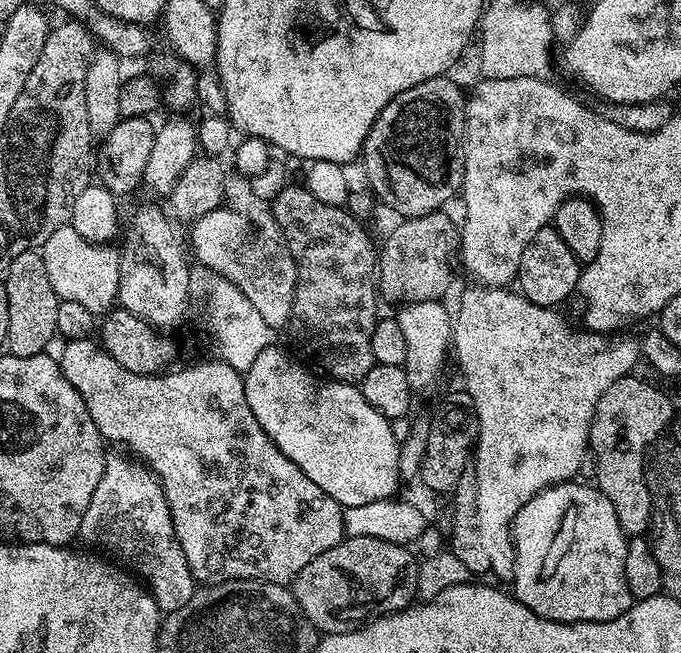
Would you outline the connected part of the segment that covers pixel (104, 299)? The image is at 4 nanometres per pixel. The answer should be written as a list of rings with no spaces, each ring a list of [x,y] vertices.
[[[70,226],[54,230],[44,244],[42,255],[46,274],[50,274],[50,286],[59,300],[78,302],[78,306],[86,306],[97,318],[110,312],[120,295],[120,254],[112,247],[111,243],[87,241]]]

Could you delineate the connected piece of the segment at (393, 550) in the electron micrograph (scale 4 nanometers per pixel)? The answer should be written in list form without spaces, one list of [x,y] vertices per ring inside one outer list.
[[[348,536],[340,540],[338,546],[330,546],[318,558],[310,558],[302,570],[292,577],[290,587],[296,605],[300,607],[300,615],[312,623],[313,628],[320,634],[342,634],[371,624],[379,616],[389,612],[400,612],[409,607],[417,599],[416,587],[420,565],[417,558],[411,556],[409,549],[403,544],[386,542],[378,538],[365,536]]]

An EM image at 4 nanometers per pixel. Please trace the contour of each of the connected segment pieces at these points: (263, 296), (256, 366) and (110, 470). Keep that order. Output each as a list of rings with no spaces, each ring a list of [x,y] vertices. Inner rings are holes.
[[[228,207],[215,208],[210,214],[191,221],[195,263],[238,285],[273,330],[283,329],[290,318],[296,289],[296,263],[286,246],[284,233],[275,226],[255,228],[242,213]]]
[[[276,347],[262,350],[248,371],[243,373],[246,402],[250,402],[250,410],[254,418],[258,418],[258,426],[266,430],[278,450],[286,454],[286,458],[290,458],[290,462],[294,462],[294,466],[298,466],[298,470],[302,470],[302,474],[314,482],[314,486],[330,494],[330,498],[334,498],[341,508],[361,508],[366,506],[366,502],[393,499],[402,479],[398,468],[400,442],[394,438],[392,421],[378,414],[378,410],[366,402],[357,385],[321,378],[299,359],[291,360],[282,349]]]
[[[109,455],[105,459],[102,478],[98,478],[94,498],[90,498],[90,506],[86,506],[86,514],[82,514],[82,526],[78,536],[81,541],[84,539],[89,544],[87,545],[89,549],[99,550],[101,553],[109,552],[104,554],[111,557],[117,565],[127,569],[129,573],[139,577],[151,592],[161,613],[167,614],[190,602],[190,598],[198,591],[198,582],[192,576],[186,556],[182,554],[182,546],[172,525],[170,506],[166,502],[164,491],[156,475],[131,455],[120,455],[124,456]]]

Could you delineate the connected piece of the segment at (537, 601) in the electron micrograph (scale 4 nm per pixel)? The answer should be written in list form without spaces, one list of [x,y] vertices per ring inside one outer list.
[[[565,482],[543,488],[512,520],[516,552],[511,591],[534,614],[559,624],[606,622],[626,614],[634,601],[626,586],[629,537],[621,530],[614,506],[600,489]]]

